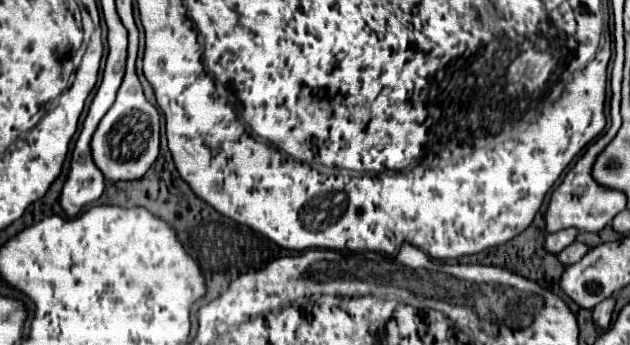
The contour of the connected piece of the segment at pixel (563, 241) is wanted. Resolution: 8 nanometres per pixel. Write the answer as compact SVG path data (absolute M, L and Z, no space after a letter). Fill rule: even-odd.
M562 229L558 233L552 233L544 239L544 249L548 253L560 253L564 247L568 247L570 243L574 243L576 239L576 229Z

